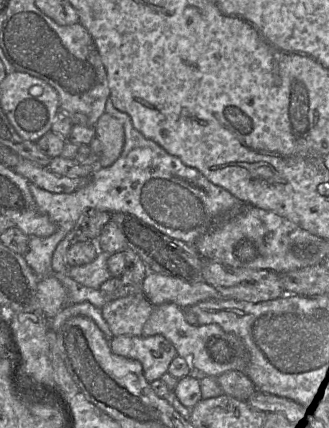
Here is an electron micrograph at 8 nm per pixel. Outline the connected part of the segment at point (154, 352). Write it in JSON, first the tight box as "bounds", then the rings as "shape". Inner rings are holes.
{"bounds":[109,335,177,383],"shape":[[[162,335],[113,336],[109,346],[114,354],[139,361],[148,383],[167,373],[168,366],[177,355],[175,347]]]}

